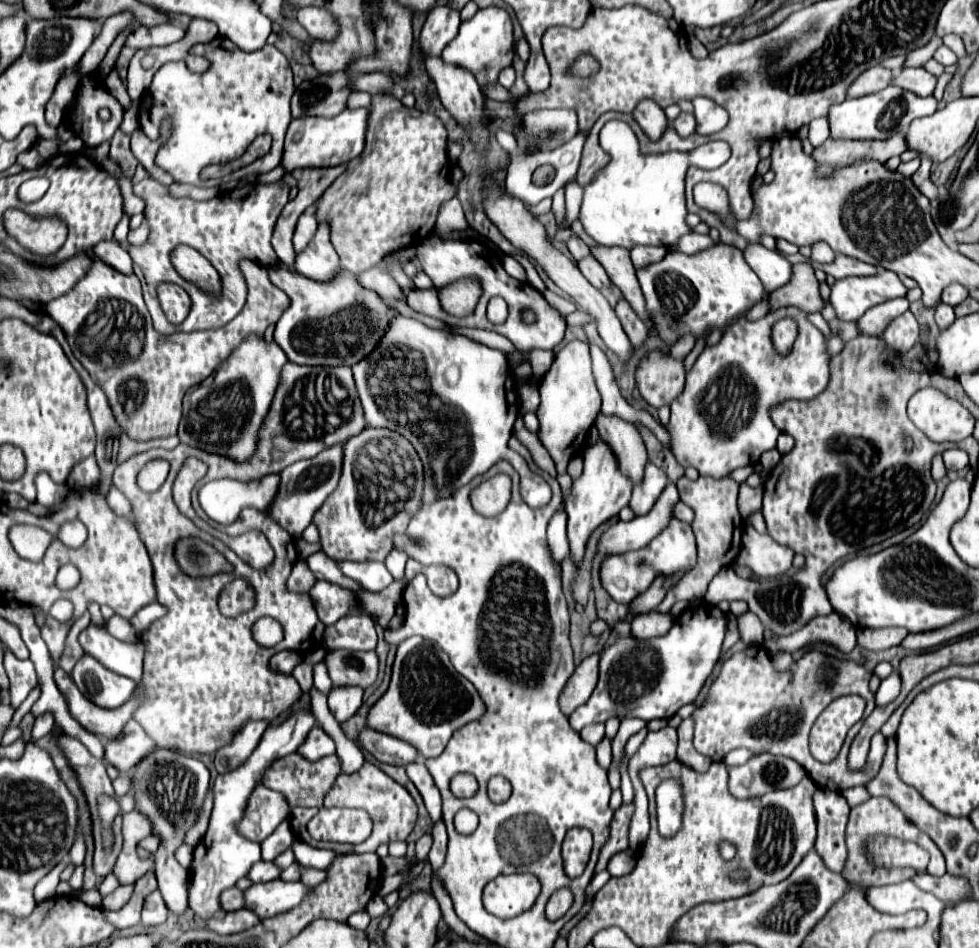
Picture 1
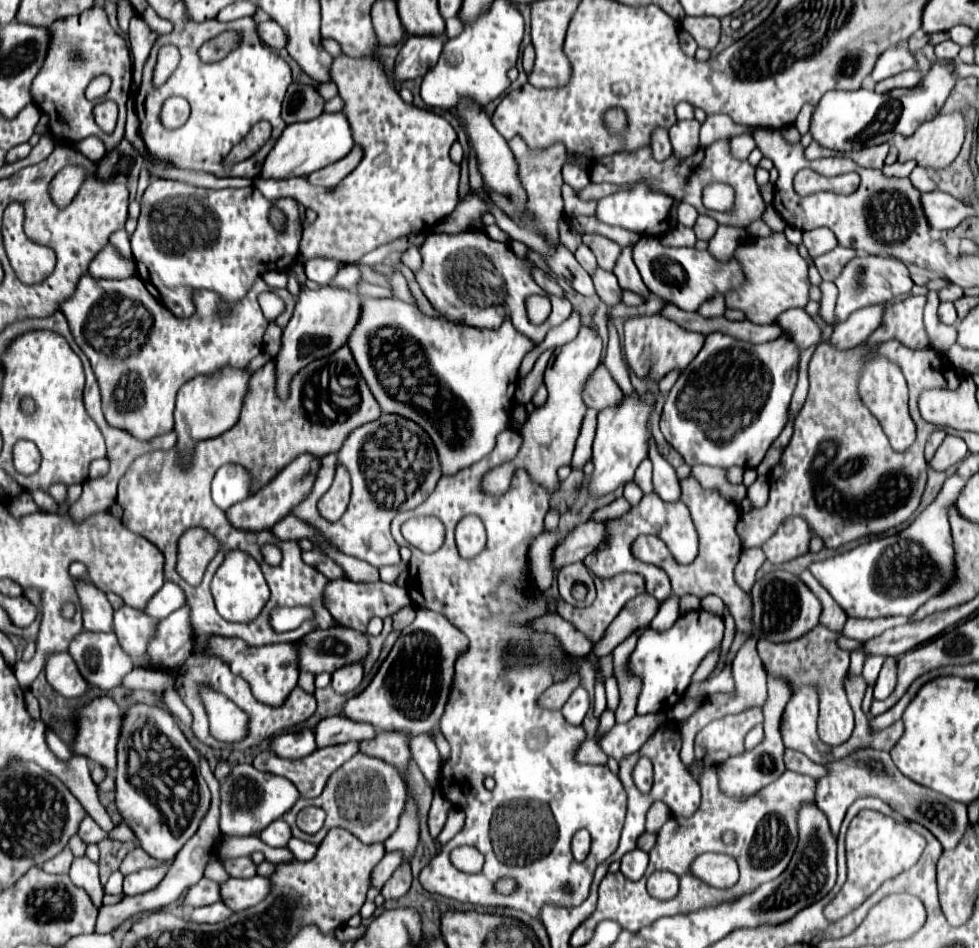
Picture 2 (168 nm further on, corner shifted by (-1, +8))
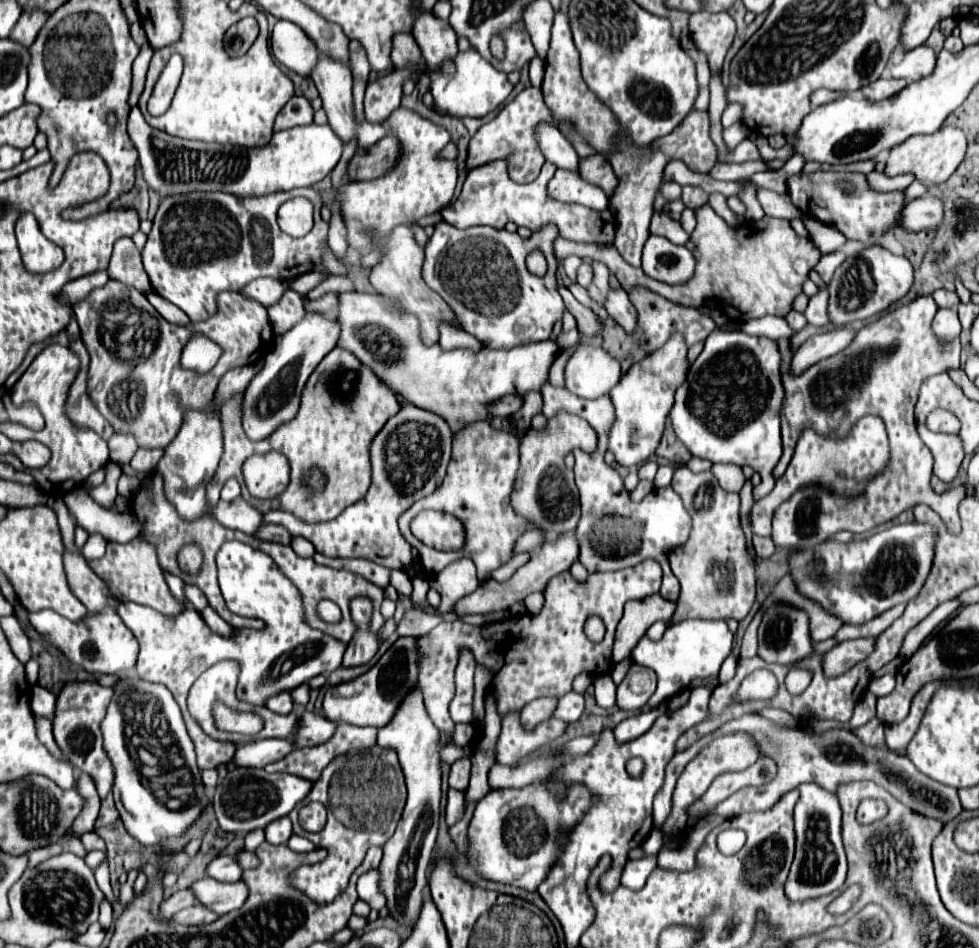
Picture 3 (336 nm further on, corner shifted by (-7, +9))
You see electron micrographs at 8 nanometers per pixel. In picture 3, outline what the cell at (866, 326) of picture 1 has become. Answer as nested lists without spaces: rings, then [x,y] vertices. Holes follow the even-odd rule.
[[[836,328],[832,332],[812,336],[808,342],[804,342],[794,352],[792,370],[796,370],[796,374],[800,374],[800,370],[806,370],[808,366],[814,366],[816,362],[820,362],[824,358],[836,356],[838,352],[842,352],[844,348],[850,346],[854,336],[856,336],[854,328]]]

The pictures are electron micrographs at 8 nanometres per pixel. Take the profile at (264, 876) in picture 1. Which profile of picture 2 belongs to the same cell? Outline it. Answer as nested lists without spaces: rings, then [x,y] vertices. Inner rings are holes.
[[[236,857],[236,859],[228,859],[222,863],[224,869],[228,871],[230,877],[240,877],[240,879],[248,879],[256,875],[256,863],[252,863],[250,857]]]

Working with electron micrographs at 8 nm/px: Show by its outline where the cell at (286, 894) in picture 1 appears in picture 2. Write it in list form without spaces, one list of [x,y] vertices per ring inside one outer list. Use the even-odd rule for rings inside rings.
[[[250,877],[250,879],[228,879],[222,883],[222,903],[232,911],[242,911],[260,903],[270,891],[268,877]]]

